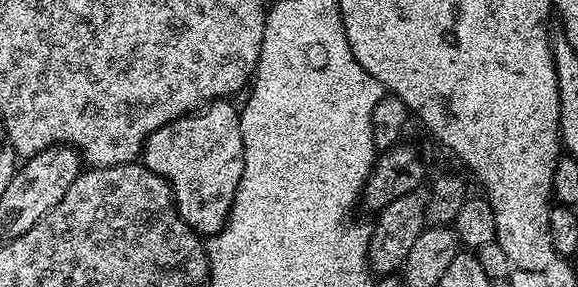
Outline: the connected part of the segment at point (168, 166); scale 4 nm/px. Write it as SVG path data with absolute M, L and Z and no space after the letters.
M216 99L152 132L140 159L152 173L166 179L182 220L209 237L220 233L230 219L232 201L244 173L245 152L239 111L230 101Z

